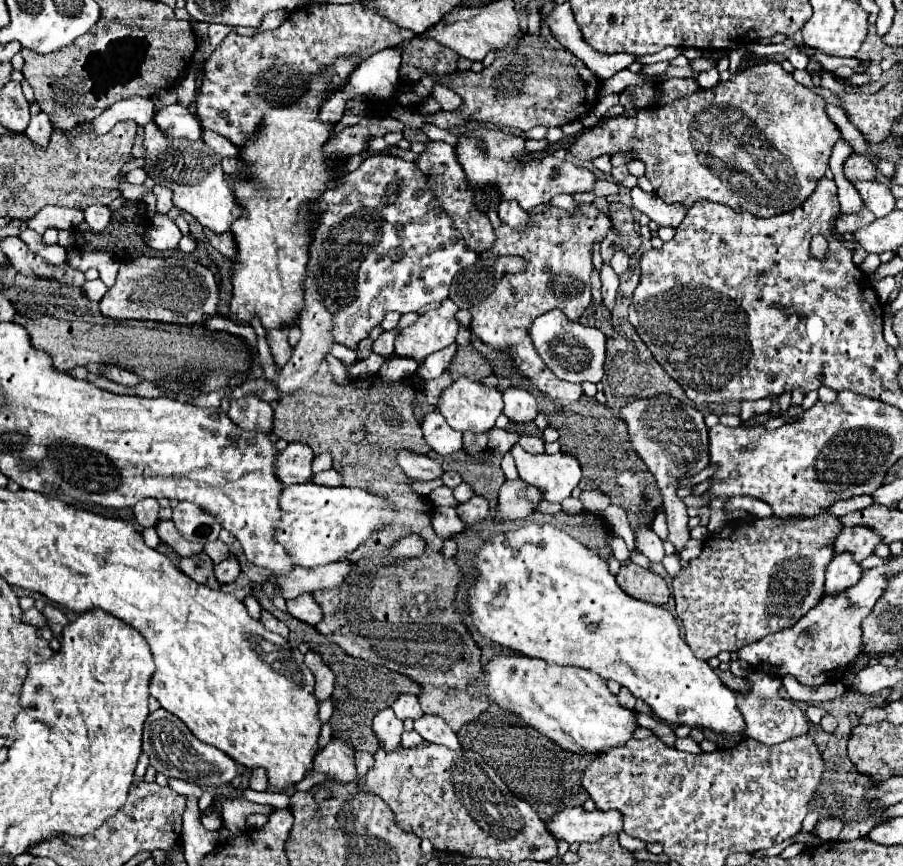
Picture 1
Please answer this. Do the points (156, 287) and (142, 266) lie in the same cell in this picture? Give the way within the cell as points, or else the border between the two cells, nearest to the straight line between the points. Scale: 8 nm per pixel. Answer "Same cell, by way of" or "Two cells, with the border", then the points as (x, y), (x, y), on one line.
Same cell, by way of (154, 274)

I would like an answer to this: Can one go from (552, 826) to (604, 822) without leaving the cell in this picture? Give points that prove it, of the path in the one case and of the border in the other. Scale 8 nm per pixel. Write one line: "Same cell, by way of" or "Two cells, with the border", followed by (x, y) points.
Same cell, by way of (599, 828)

